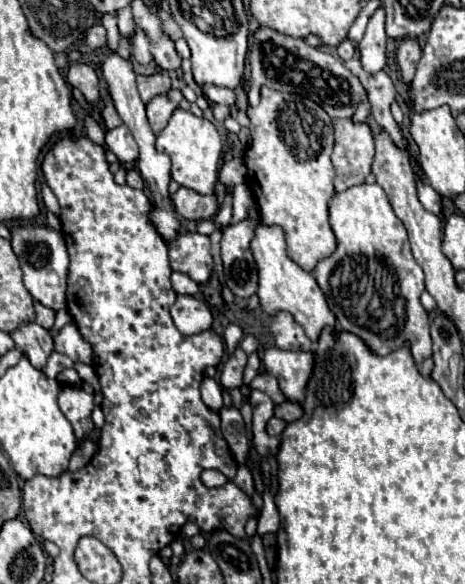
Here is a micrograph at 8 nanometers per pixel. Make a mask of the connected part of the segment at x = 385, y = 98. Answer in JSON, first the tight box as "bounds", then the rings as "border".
{"bounds":[345,55,405,151],"border":[[[353,55],[345,67],[355,73],[365,91],[367,91],[367,97],[369,97],[369,103],[371,103],[371,115],[375,119],[375,123],[385,129],[385,133],[389,135],[389,139],[405,151],[403,147],[403,133],[401,133],[401,127],[395,123],[391,111],[389,111],[389,105],[395,101],[395,87],[389,79],[389,75],[385,71],[381,73],[373,73],[373,77],[369,77],[369,73],[365,73],[365,69],[361,69],[361,61],[357,61],[357,55]]]}

